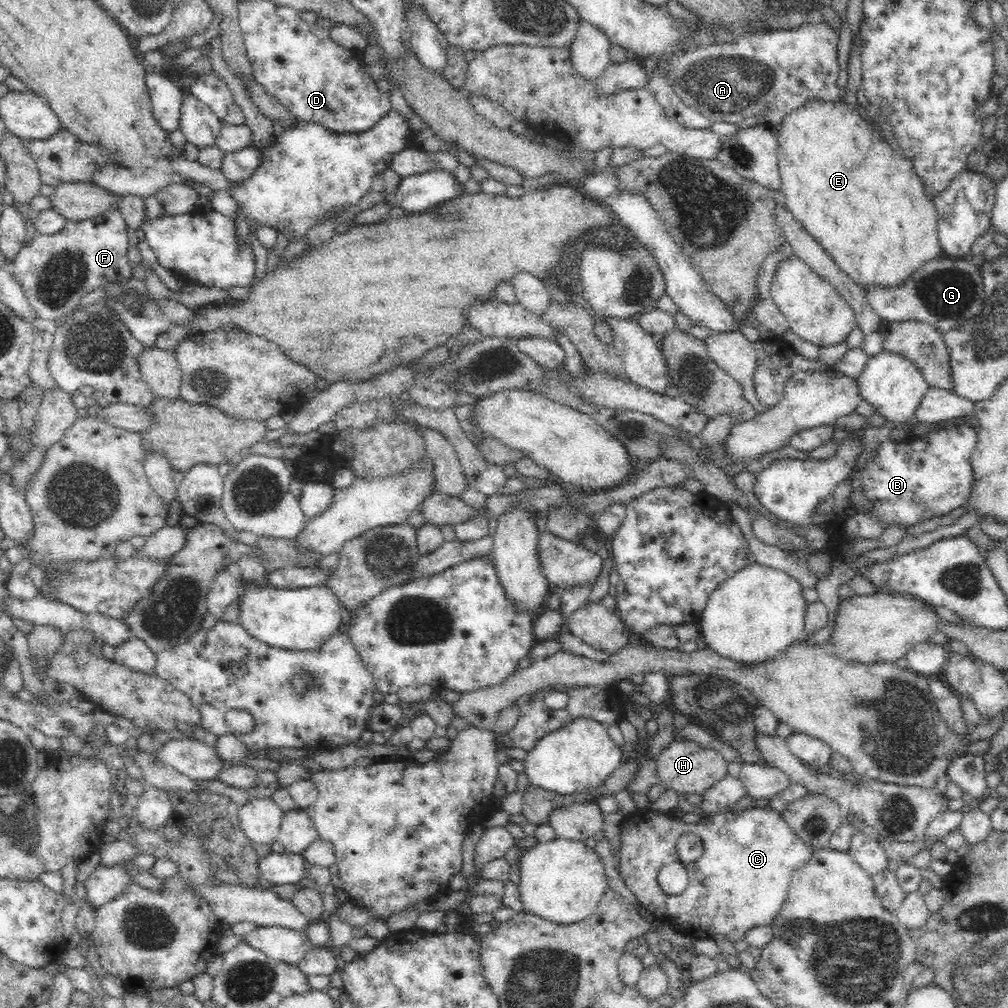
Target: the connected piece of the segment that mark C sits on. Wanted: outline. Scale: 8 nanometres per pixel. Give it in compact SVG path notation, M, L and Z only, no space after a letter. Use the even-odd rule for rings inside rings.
M751 807L737 813L727 808L702 816L696 824L675 820L670 813L655 813L648 808L636 809L625 816L620 828L621 864L618 872L640 906L647 909L655 919L669 922L678 931L694 939L711 939L714 934L722 934L725 943L735 948L744 942L744 934L750 928L772 925L772 920L782 910L794 874L810 860L814 852L802 839L796 837L796 832L788 827L780 813L767 807ZM686 834L700 836L703 854L695 862L683 863L688 874L688 888L676 896L665 895L657 880L658 872L662 866L680 862L676 855L676 844L680 836Z

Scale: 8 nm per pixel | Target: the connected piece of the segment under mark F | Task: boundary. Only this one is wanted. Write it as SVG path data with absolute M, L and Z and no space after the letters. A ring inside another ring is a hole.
M118 207L91 219L66 221L60 232L48 235L31 233L29 241L8 268L20 283L36 315L58 322L70 316L88 292L106 282L120 284L132 278L131 262L128 260L128 230Z

